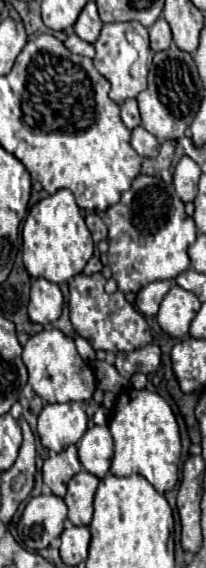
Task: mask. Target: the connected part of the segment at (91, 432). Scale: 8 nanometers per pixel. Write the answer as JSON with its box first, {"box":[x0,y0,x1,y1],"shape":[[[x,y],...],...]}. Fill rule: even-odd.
{"box":[78,426,112,478],"shape":[[[92,426],[78,442],[78,456],[90,474],[104,478],[112,464],[112,434],[106,426]]]}

